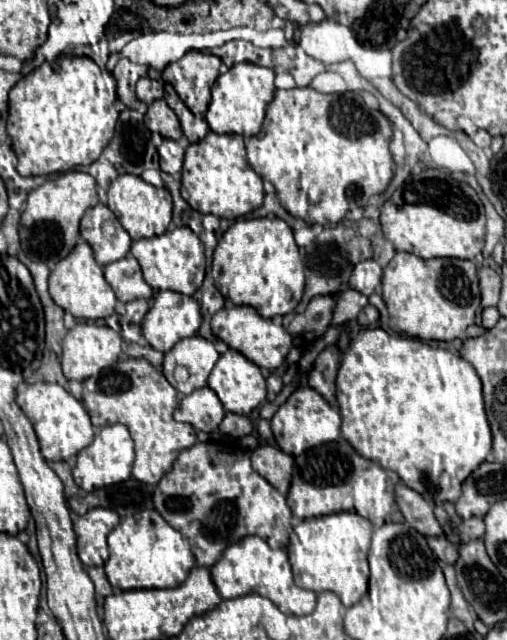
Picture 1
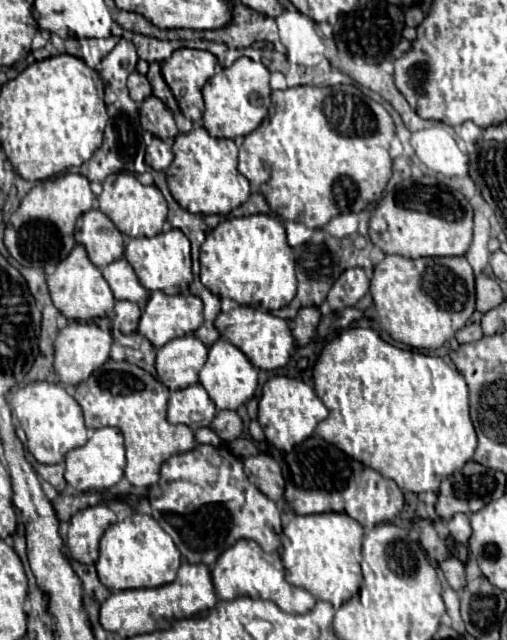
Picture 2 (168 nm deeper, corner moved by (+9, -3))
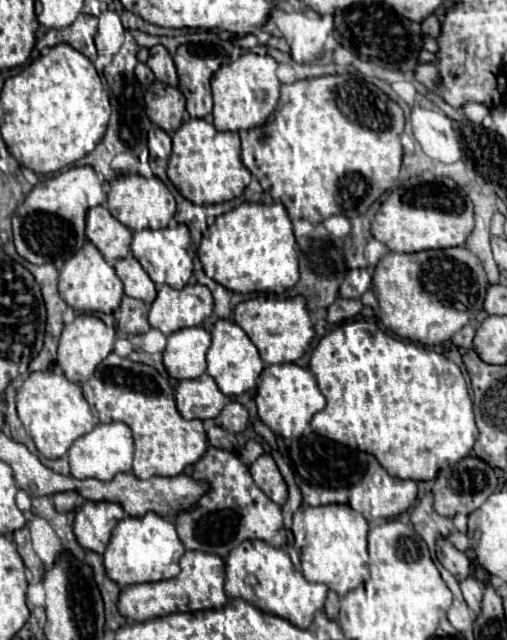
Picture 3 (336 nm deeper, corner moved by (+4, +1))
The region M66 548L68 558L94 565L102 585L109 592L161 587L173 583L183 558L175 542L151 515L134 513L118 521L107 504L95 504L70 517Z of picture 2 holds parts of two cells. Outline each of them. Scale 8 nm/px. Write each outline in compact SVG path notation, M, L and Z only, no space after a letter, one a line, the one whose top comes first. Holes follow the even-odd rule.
M95 504L78 510L70 517L66 548L68 558L84 565L94 565L98 559L99 542L105 530L118 522L107 504Z
M134 513L110 525L99 542L95 568L102 585L109 592L161 587L173 583L183 558L175 542L151 515Z

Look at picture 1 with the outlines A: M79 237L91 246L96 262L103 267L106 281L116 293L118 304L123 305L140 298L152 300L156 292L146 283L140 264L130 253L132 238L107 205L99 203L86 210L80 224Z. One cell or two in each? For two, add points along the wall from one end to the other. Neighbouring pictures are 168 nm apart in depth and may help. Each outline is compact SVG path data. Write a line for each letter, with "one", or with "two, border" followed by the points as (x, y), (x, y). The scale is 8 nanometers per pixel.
A: two, border (129, 253), (115, 260), (102, 266)

